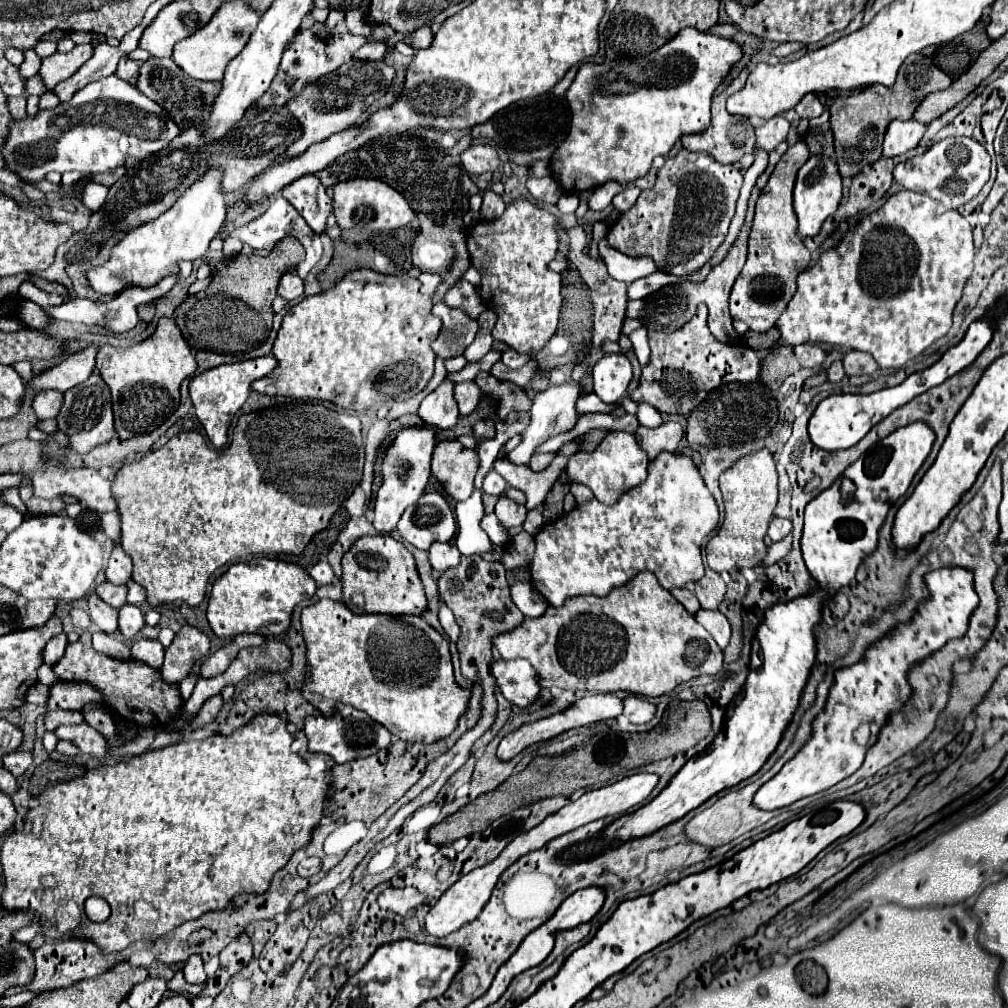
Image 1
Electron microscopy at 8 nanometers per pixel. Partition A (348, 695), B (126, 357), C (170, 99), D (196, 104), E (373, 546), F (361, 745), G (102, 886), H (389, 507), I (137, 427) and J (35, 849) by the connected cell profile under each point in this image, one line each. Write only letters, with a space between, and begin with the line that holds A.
A
B I
C D
E
F
G J
H

